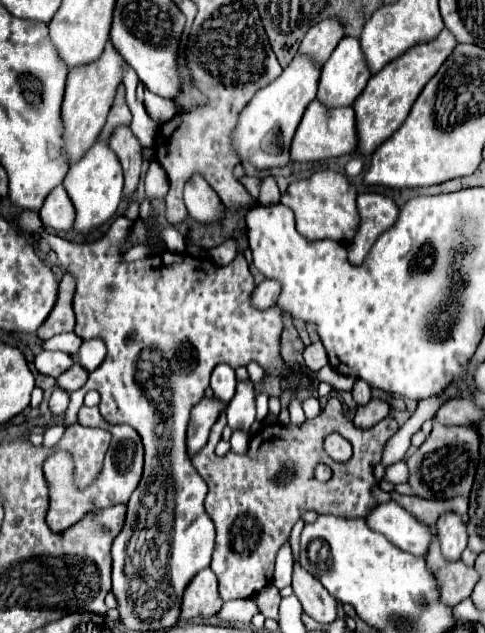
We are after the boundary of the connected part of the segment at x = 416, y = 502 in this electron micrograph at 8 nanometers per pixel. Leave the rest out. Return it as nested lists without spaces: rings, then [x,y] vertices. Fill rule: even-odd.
[[[392,492],[392,500],[398,502],[402,508],[406,508],[410,514],[414,514],[418,520],[424,520],[428,526],[434,526],[438,516],[442,512],[468,512],[468,498],[454,498],[454,500],[422,500],[420,496],[402,496],[398,492]]]

